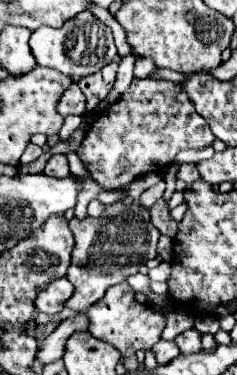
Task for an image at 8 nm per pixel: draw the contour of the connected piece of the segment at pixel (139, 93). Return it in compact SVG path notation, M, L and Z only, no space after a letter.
M134 78L120 100L92 122L76 154L92 172L92 178L106 190L112 190L148 172L162 174L180 150L202 150L212 146L212 142L214 134L208 122L194 112L194 106L178 84Z

